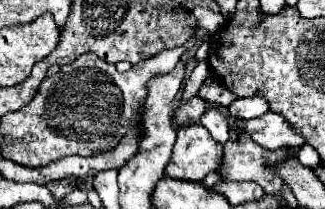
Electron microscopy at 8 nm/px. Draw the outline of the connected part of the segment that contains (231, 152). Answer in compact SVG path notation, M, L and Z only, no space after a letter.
M231 129L225 143L225 155L223 165L219 167L219 175L225 181L255 181L263 187L265 193L279 193L283 179L269 167L279 165L287 157L287 147L267 151L259 147L247 131Z

